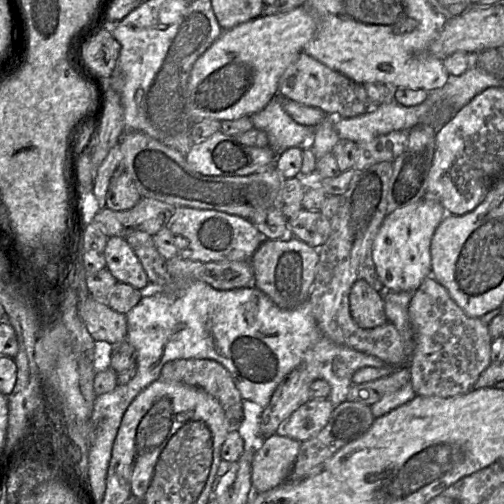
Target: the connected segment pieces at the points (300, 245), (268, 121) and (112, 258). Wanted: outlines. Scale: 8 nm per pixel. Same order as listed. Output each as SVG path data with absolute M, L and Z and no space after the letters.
M298 238L286 241L265 239L249 260L254 272L253 286L269 296L279 308L293 310L309 298L318 261L318 249Z
M277 94L262 110L251 115L253 127L266 133L268 147L277 155L290 147L306 146L313 128L295 122L284 110L282 98Z
M112 236L108 238L104 256L106 268L120 283L126 283L141 290L148 283L147 274L125 238Z

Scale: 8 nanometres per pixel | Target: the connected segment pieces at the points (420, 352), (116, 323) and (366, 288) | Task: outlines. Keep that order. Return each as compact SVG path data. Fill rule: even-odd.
M433 277L423 280L407 307L413 328L414 348L407 365L410 372L410 383L418 396L437 396L449 398L466 394L473 389L480 374L492 363L491 344L488 326L478 317L469 317L451 298L445 287Z
M90 297L78 302L78 315L95 341L118 344L127 339L126 315Z
M357 280L349 295L350 313L357 325L371 329L388 322L382 292L373 289L365 280Z

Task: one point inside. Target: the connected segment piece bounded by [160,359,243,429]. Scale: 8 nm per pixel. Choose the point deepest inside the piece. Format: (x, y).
(209, 375)

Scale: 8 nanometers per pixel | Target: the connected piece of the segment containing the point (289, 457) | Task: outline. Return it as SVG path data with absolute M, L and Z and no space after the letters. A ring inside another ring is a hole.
M278 433L263 438L251 462L252 489L268 491L289 478L300 442Z

